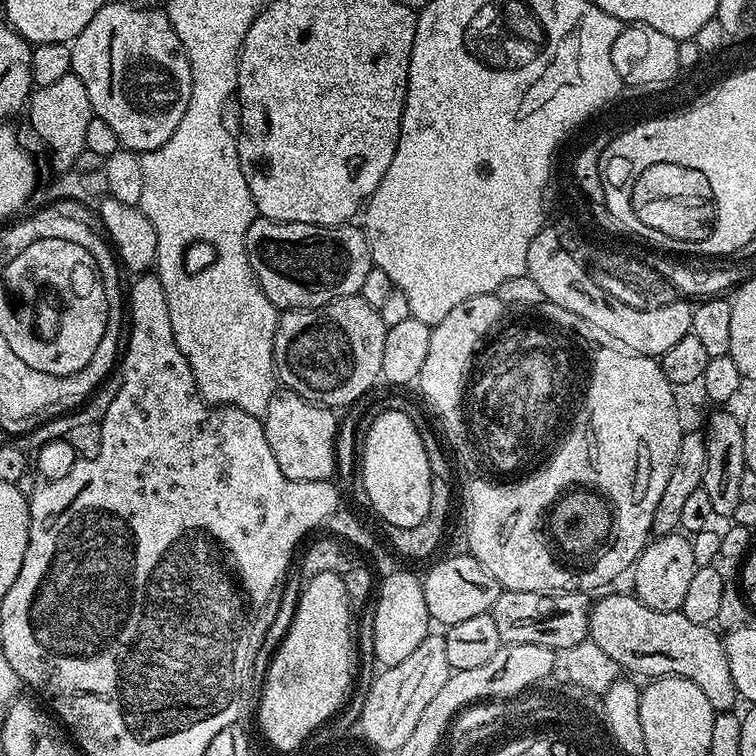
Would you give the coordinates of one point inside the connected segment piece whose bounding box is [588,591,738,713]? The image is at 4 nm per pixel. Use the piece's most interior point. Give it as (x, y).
(653, 643)

